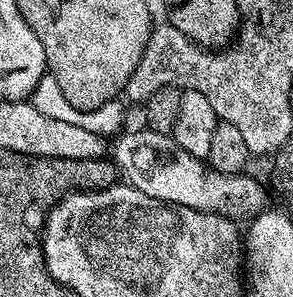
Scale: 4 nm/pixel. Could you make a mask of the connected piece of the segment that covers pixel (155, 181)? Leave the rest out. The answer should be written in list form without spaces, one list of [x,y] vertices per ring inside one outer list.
[[[148,128],[129,130],[111,142],[111,161],[117,167],[120,177],[130,186],[134,186],[143,196],[151,196],[160,202],[170,202],[172,206],[186,206],[192,210],[206,210],[212,214],[221,214],[234,220],[252,219],[266,209],[265,190],[253,178],[245,178],[244,173],[224,174],[210,170],[200,158],[191,156],[167,134],[160,134]]]

